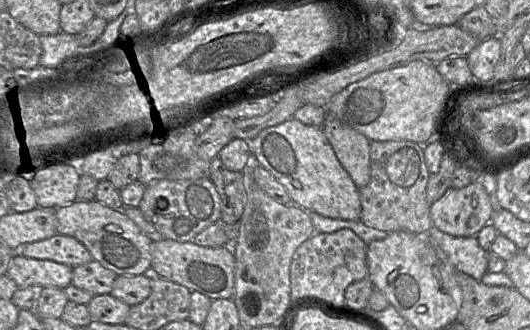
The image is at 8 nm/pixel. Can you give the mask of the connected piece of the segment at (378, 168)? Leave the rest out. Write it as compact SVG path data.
M405 140L370 143L370 181L359 189L362 212L360 221L387 233L408 231L427 233L431 228L431 205L426 188L430 177L424 151L419 143Z

